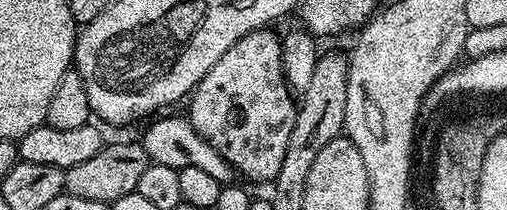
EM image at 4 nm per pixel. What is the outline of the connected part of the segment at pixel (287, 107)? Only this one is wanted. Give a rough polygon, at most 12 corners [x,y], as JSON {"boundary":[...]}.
{"boundary":[[248,32],[189,95],[192,128],[273,183],[298,115],[282,39]]}

